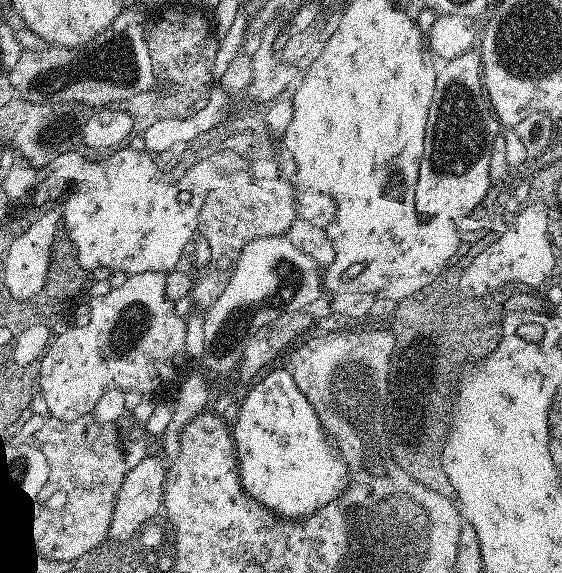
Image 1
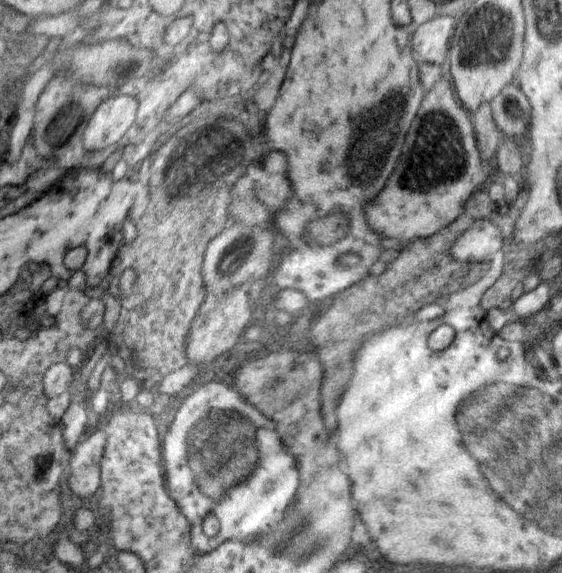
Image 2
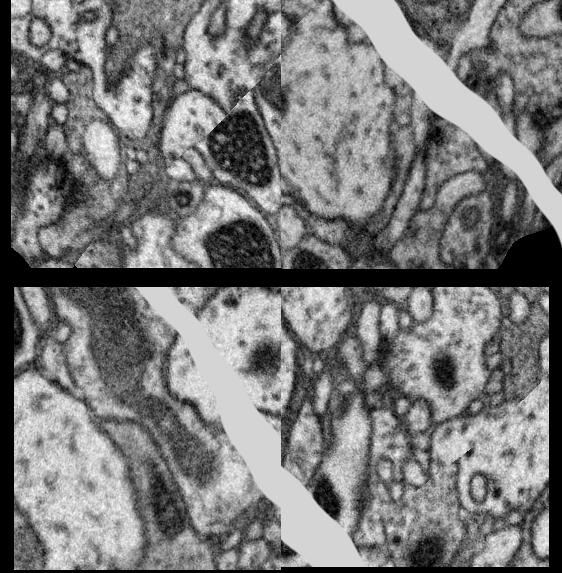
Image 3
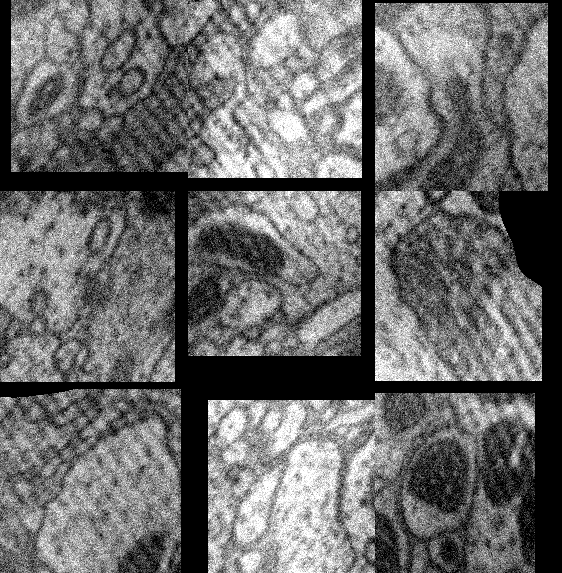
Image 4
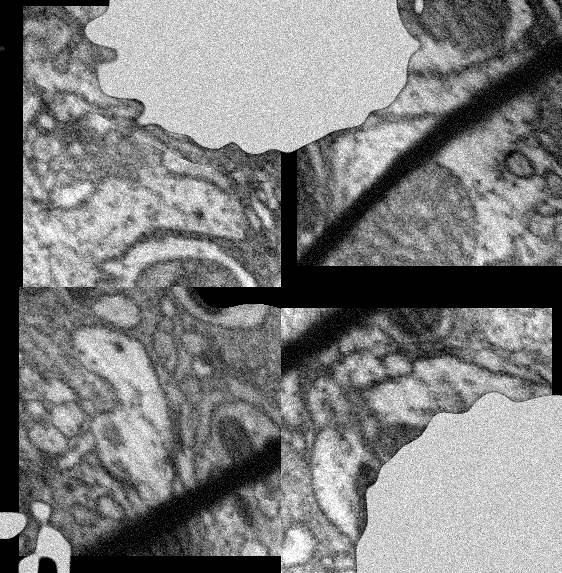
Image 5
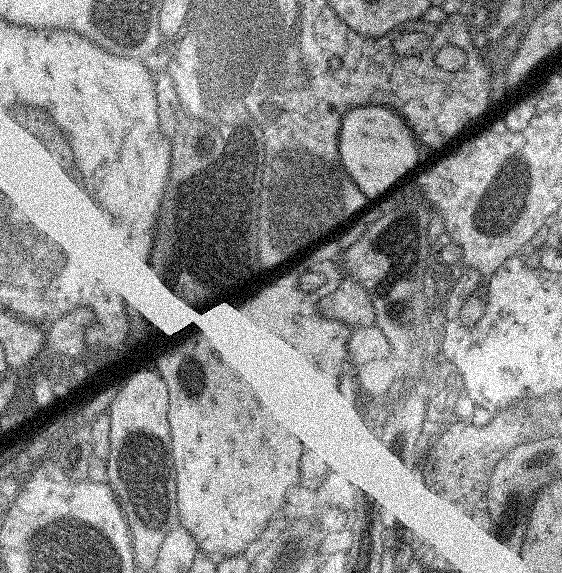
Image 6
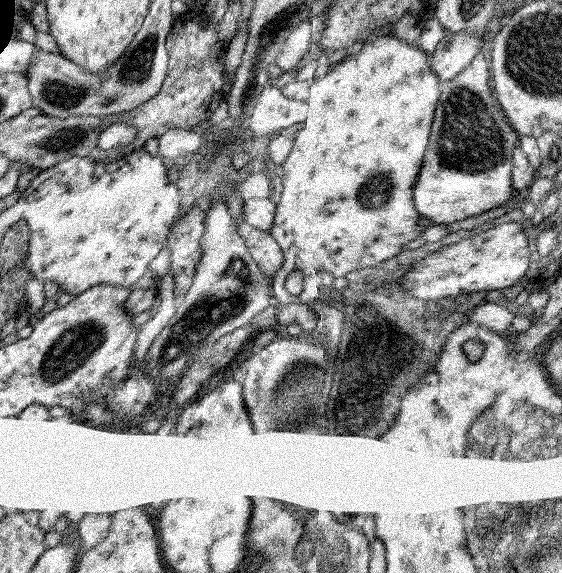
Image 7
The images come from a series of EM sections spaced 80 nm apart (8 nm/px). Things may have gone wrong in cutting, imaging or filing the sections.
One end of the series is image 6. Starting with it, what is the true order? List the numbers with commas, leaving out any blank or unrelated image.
6, 7, 1, 3, 4, 2, 5

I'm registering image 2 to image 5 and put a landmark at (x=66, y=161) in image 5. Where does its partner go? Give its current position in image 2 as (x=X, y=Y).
(x=107, y=568)

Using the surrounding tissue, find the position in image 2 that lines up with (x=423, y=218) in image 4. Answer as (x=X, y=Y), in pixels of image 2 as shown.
(x=489, y=379)

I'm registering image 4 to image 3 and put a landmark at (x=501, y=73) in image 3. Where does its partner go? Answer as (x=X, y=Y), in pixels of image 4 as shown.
(x=350, y=251)

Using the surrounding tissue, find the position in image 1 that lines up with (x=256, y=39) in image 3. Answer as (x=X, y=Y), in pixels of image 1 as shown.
(x=379, y=251)

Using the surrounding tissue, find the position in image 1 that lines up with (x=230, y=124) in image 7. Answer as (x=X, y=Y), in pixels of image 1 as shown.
(x=219, y=112)

